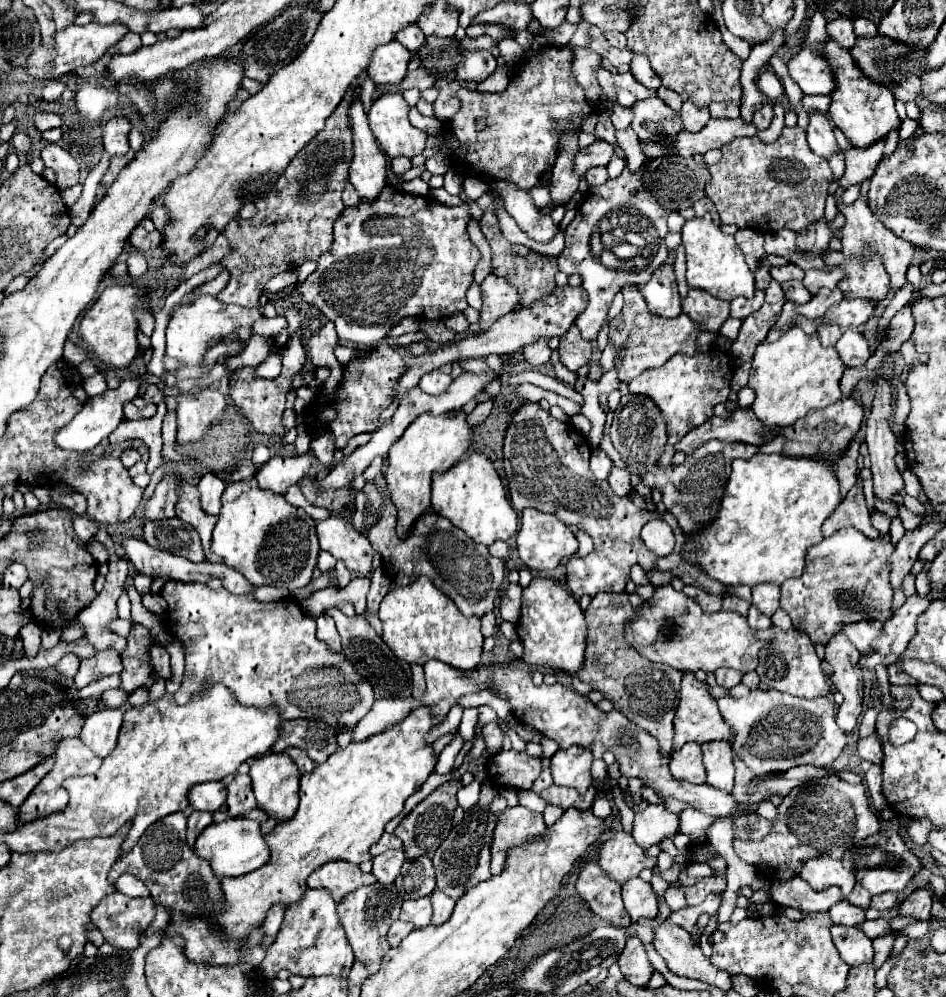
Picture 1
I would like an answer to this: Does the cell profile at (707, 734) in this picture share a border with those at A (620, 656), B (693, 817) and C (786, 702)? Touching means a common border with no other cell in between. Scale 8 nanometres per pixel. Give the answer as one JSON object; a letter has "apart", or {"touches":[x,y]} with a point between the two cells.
{"A":{"touches":[675,712]},"B":"apart","C":{"touches":[725,720]}}

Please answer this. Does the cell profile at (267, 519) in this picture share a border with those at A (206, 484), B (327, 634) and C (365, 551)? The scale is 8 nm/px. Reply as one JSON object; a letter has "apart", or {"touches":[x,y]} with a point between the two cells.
{"A":{"touches":[220,500]},"B":"apart","C":{"touches":[317,536]}}

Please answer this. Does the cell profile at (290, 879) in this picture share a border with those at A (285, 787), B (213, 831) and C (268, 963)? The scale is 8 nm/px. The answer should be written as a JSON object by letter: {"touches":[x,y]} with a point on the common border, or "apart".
{"A":{"touches":[298,800]},"B":{"touches":[254,869]},"C":{"touches":[299,900]}}

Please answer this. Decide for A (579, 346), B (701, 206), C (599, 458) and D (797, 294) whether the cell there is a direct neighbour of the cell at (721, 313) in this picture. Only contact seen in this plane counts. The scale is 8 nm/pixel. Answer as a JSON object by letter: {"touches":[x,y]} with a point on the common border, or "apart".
{"A":"apart","B":"apart","C":"apart","D":"apart"}

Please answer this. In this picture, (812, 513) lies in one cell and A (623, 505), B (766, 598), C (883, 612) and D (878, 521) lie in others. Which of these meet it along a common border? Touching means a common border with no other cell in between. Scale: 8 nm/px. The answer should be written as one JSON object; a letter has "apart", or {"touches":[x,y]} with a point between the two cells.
{"A":{"touches":[697,566]},"B":{"touches":[767,583]},"C":{"touches":[804,563]},"D":"apart"}

